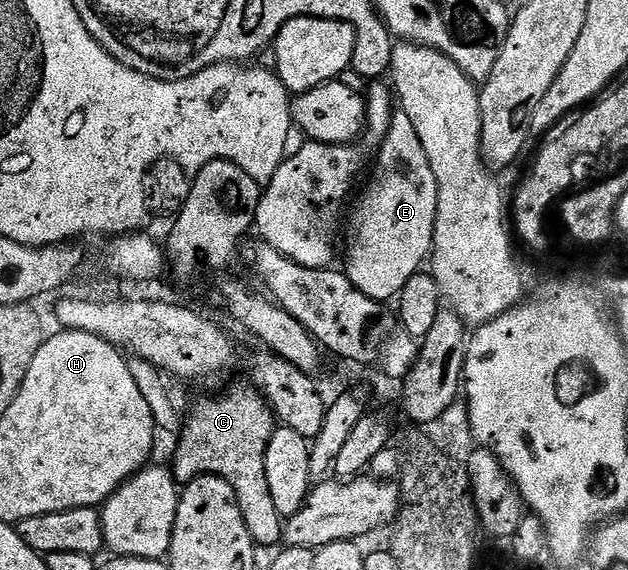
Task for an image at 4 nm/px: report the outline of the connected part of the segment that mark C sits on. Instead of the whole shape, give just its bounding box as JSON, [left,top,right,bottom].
[171,383,283,546]

